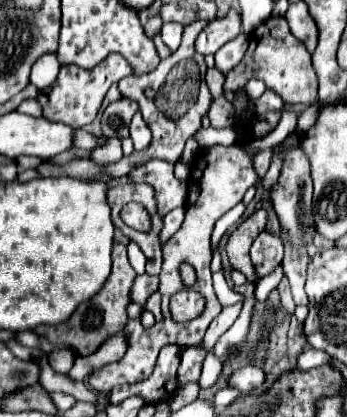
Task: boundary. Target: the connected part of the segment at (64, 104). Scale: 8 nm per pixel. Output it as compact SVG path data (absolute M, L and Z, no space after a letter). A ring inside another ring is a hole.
M111 54L105 62L101 62L93 70L83 70L79 66L63 66L61 76L57 78L57 82L53 84L53 90L49 94L49 108L43 110L45 118L51 122L63 122L75 130L91 124L97 118L101 102L103 102L107 90L111 88L111 84L115 84L121 78L131 76L131 74L133 74L131 64L127 64L127 60L119 54Z

